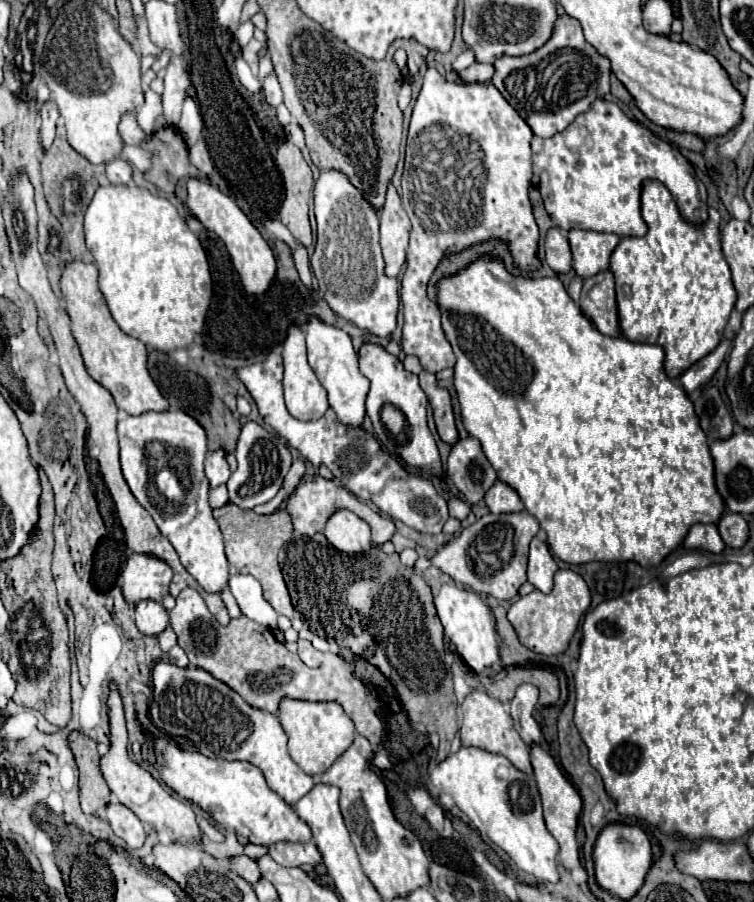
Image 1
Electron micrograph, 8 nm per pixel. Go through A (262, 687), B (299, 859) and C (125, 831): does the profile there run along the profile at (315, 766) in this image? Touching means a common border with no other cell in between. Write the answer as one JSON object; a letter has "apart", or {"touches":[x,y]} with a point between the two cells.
{"A":{"touches":[320,701]},"B":"apart","C":"apart"}

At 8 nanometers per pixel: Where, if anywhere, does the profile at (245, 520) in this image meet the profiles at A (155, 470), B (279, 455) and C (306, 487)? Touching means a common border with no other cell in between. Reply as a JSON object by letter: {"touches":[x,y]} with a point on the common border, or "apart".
{"A":{"touches":[223,541]},"B":{"touches":[239,506]},"C":{"touches":[290,519]}}

